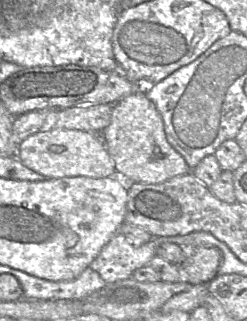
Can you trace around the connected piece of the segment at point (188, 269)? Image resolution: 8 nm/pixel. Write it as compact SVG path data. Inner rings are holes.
M180 247L186 259L180 265L184 281L191 284L207 284L215 276L220 265L220 253L215 247Z

